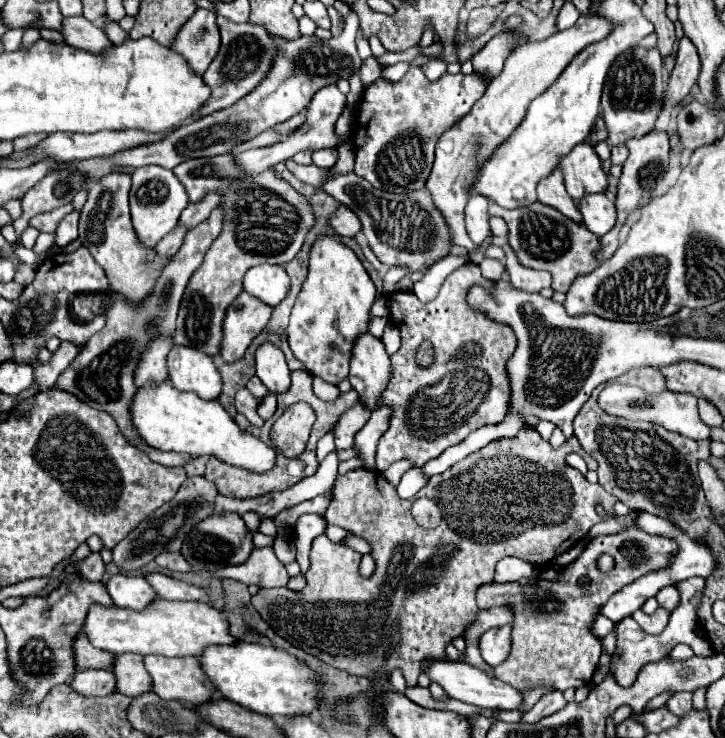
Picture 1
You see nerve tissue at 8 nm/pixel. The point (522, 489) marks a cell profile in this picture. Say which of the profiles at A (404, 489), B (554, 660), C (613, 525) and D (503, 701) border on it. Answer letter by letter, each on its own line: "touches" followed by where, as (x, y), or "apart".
A: touches (397, 493)
B: touches (476, 593)
C: touches (592, 527)
D: touches (433, 658)

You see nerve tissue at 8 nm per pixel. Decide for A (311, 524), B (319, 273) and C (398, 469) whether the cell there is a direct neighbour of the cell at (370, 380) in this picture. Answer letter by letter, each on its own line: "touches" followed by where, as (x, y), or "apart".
A: apart
B: touches (352, 353)
C: apart

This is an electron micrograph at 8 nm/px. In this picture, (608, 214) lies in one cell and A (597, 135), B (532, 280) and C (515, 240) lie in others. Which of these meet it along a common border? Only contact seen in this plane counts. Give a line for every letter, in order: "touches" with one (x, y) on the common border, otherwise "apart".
A: apart
B: apart
C: touches (590, 231)

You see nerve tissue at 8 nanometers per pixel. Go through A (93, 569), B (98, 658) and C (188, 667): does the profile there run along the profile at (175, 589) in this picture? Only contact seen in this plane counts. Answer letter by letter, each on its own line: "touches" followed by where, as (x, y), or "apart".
A: apart
B: apart
C: apart

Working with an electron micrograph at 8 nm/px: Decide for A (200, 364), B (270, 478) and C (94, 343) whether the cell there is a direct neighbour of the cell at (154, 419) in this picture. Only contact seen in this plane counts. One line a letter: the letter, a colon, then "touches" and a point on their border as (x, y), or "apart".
A: touches (190, 391)
B: touches (243, 468)
C: touches (137, 430)

